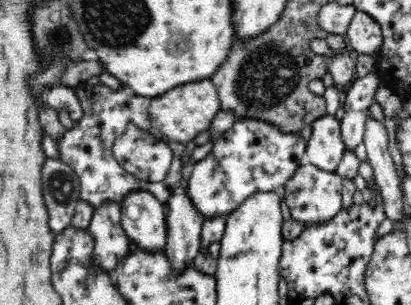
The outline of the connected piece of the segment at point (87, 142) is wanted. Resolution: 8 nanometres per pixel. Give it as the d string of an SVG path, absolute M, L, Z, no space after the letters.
M81 83L77 87L70 87L83 107L83 118L74 122L73 127L64 132L62 139L57 141L59 157L77 173L80 184L80 197L82 200L92 204L95 208L101 207L109 200L121 203L125 196L131 192L138 192L142 189L149 191L156 196L163 204L172 195L174 187L182 179L182 163L180 157L184 153L184 144L168 141L168 147L172 150L172 163L166 177L162 181L150 183L128 173L113 156L113 144L116 139L125 133L126 128L134 125L149 132L154 131L150 122L149 107L151 98L137 96L130 88L120 87L113 90L105 84L88 85Z

